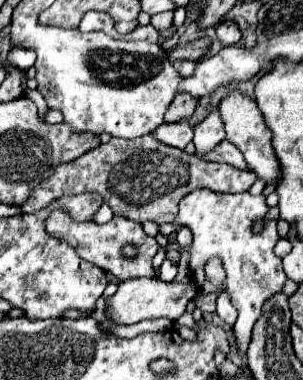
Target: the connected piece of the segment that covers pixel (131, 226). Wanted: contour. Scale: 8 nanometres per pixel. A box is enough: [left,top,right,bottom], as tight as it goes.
[46,209,158,281]

